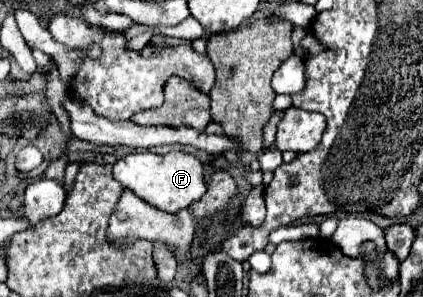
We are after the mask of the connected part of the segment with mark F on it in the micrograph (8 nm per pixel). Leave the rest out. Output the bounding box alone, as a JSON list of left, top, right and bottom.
[113,152,207,214]

